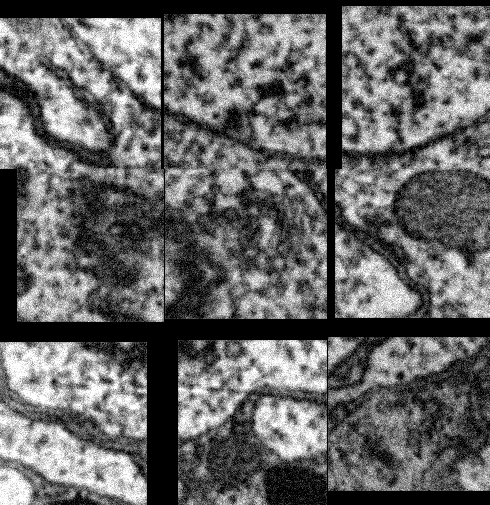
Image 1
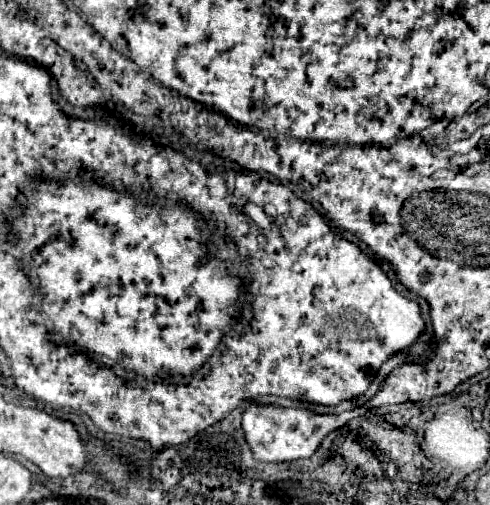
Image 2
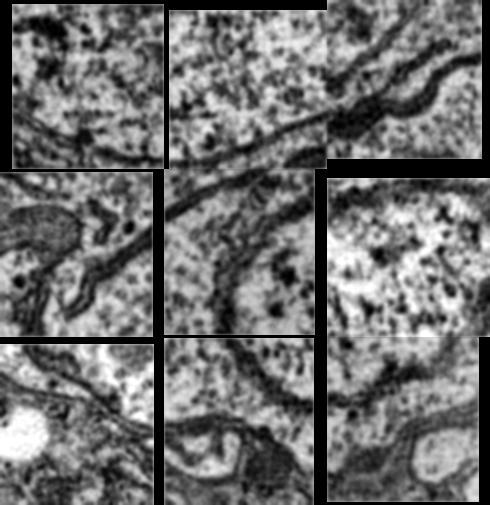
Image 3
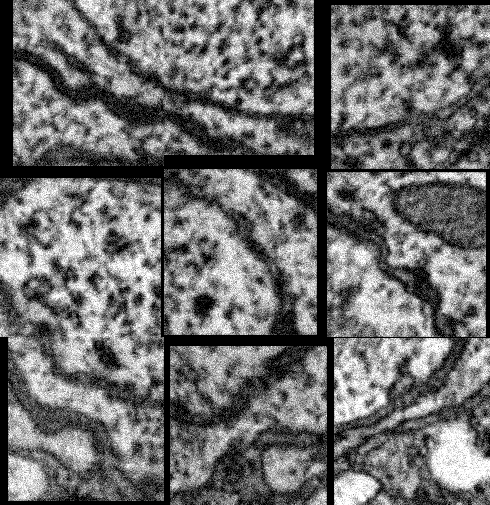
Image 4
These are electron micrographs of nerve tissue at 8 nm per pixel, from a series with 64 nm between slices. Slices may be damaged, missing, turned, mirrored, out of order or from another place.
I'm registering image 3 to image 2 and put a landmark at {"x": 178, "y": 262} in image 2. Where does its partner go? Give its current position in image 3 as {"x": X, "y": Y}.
{"x": 307, "y": 274}

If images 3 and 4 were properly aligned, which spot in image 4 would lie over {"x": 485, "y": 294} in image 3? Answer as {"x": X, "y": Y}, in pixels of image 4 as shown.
{"x": 19, "y": 294}

